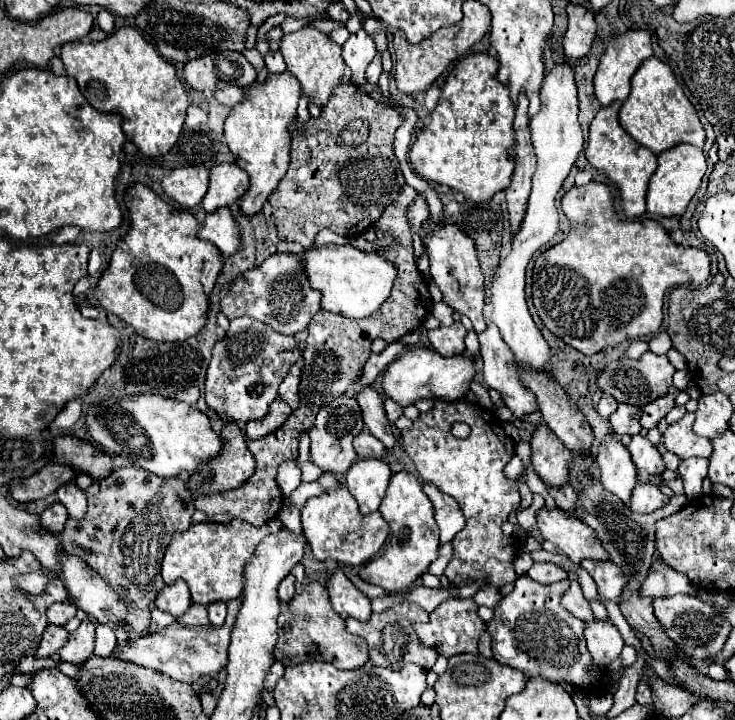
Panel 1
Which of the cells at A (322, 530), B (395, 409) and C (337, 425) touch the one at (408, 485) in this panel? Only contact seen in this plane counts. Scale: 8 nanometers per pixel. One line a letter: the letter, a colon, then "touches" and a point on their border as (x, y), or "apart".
A: touches (384, 541)
B: apart
C: apart

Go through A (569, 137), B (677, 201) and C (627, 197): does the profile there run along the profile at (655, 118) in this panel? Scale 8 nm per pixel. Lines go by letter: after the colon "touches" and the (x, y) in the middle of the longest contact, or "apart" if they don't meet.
A: apart
B: touches (679, 144)
C: touches (630, 134)

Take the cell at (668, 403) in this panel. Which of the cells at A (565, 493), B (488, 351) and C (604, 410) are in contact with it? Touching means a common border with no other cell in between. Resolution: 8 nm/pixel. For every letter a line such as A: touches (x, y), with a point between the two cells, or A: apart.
A: apart
B: apart
C: apart

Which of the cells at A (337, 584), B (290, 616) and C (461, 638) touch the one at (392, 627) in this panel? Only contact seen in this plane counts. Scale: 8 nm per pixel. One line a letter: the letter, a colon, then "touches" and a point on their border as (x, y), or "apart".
A: touches (358, 619)
B: touches (358, 636)
C: touches (423, 643)

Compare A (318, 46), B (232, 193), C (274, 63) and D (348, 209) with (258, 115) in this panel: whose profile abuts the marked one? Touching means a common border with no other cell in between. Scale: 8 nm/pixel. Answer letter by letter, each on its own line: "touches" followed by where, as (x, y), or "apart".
A: touches (296, 78)
B: touches (248, 180)
C: touches (277, 73)
D: touches (288, 163)

